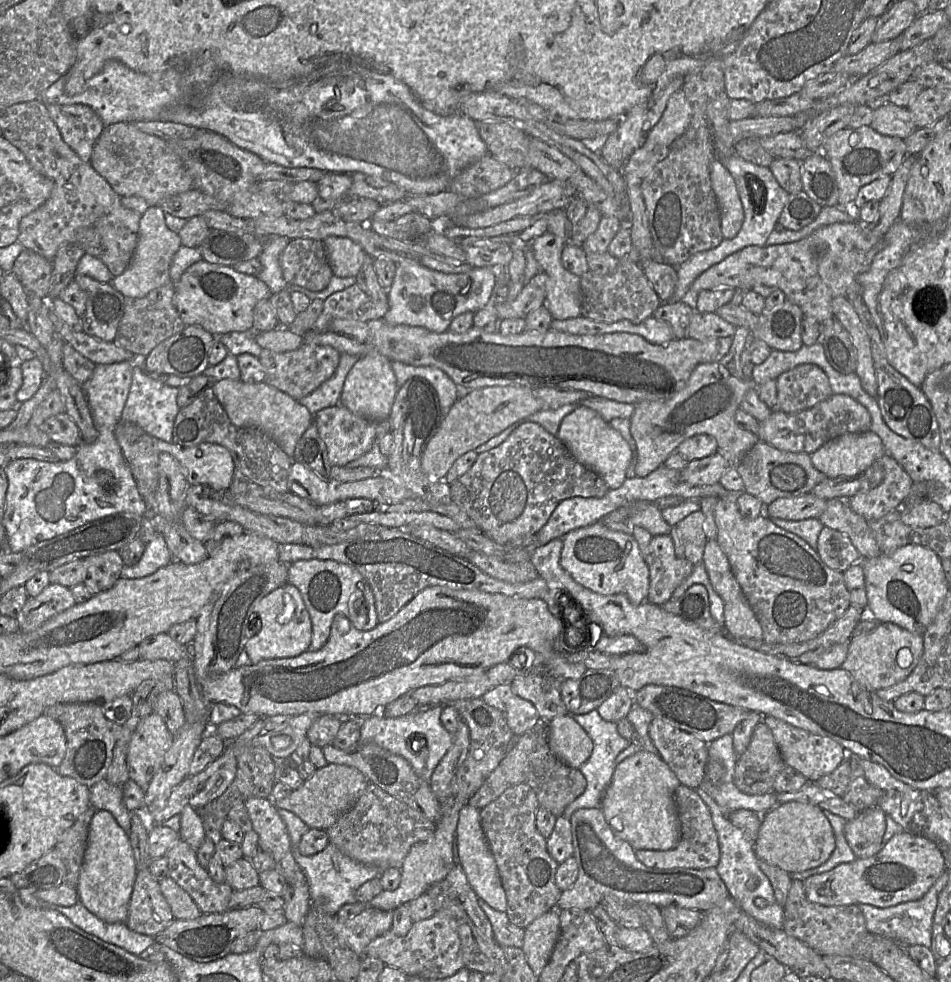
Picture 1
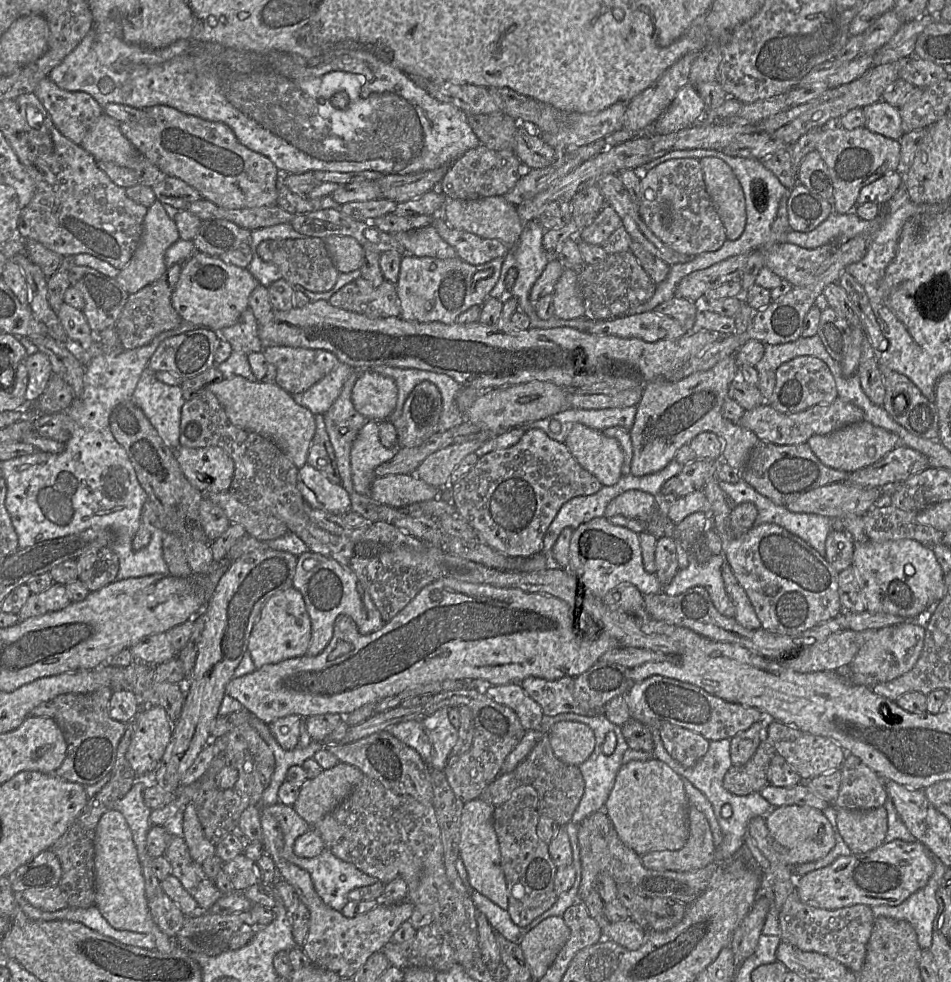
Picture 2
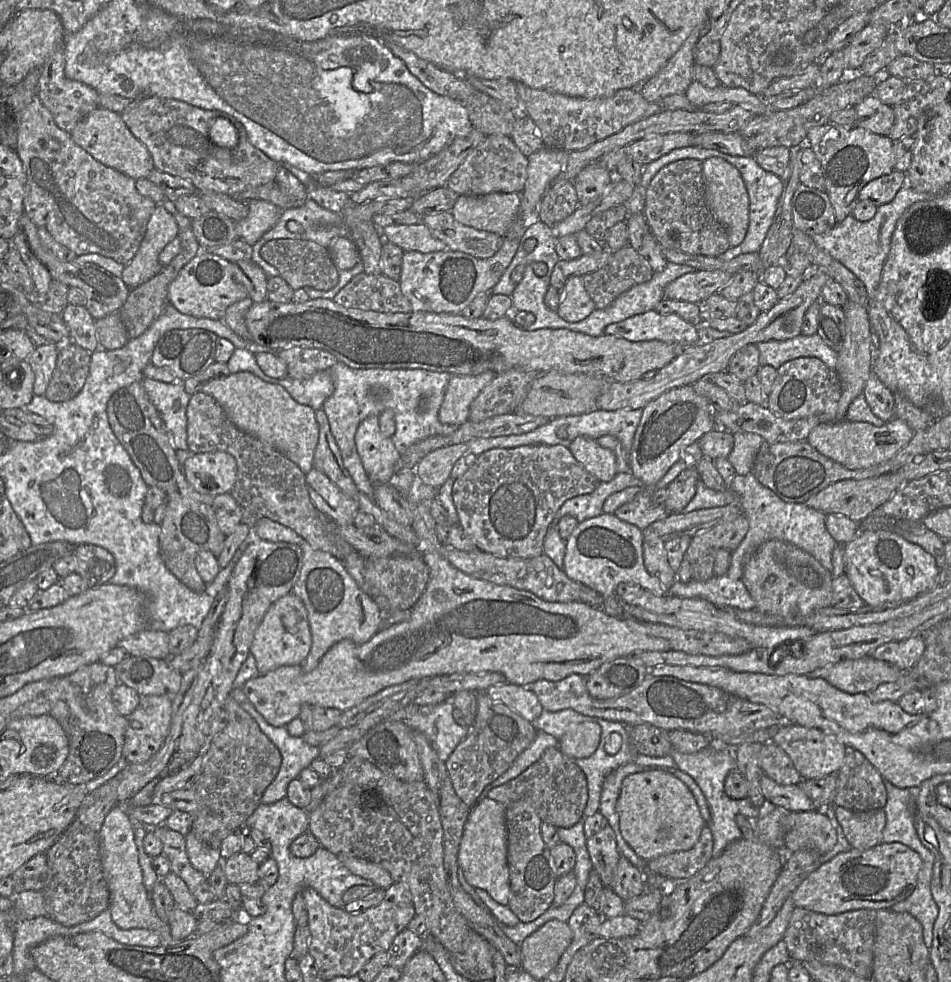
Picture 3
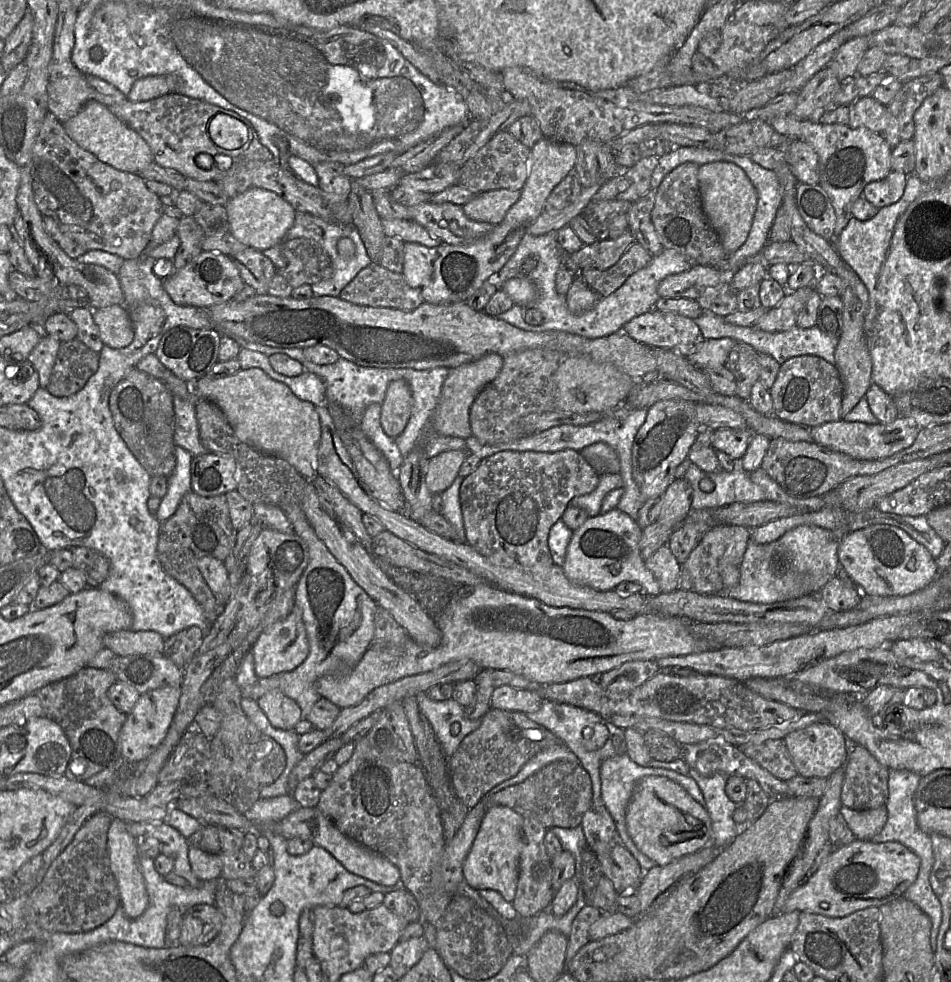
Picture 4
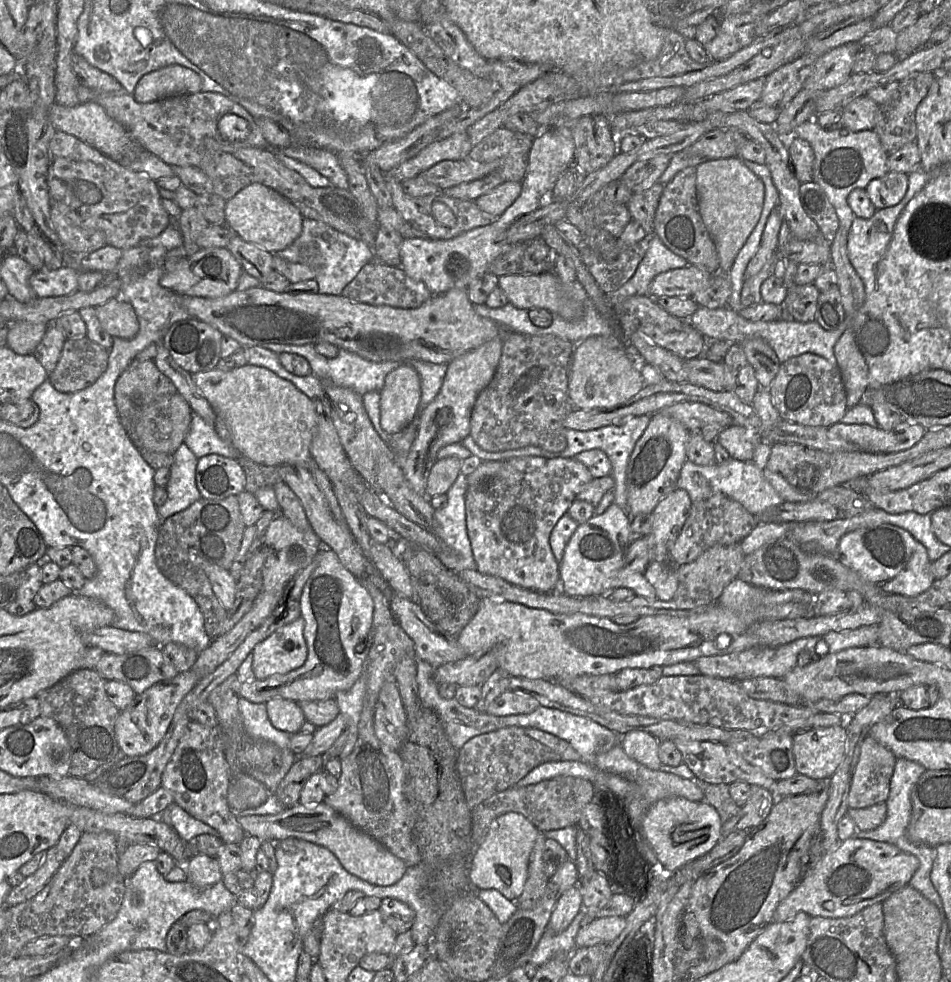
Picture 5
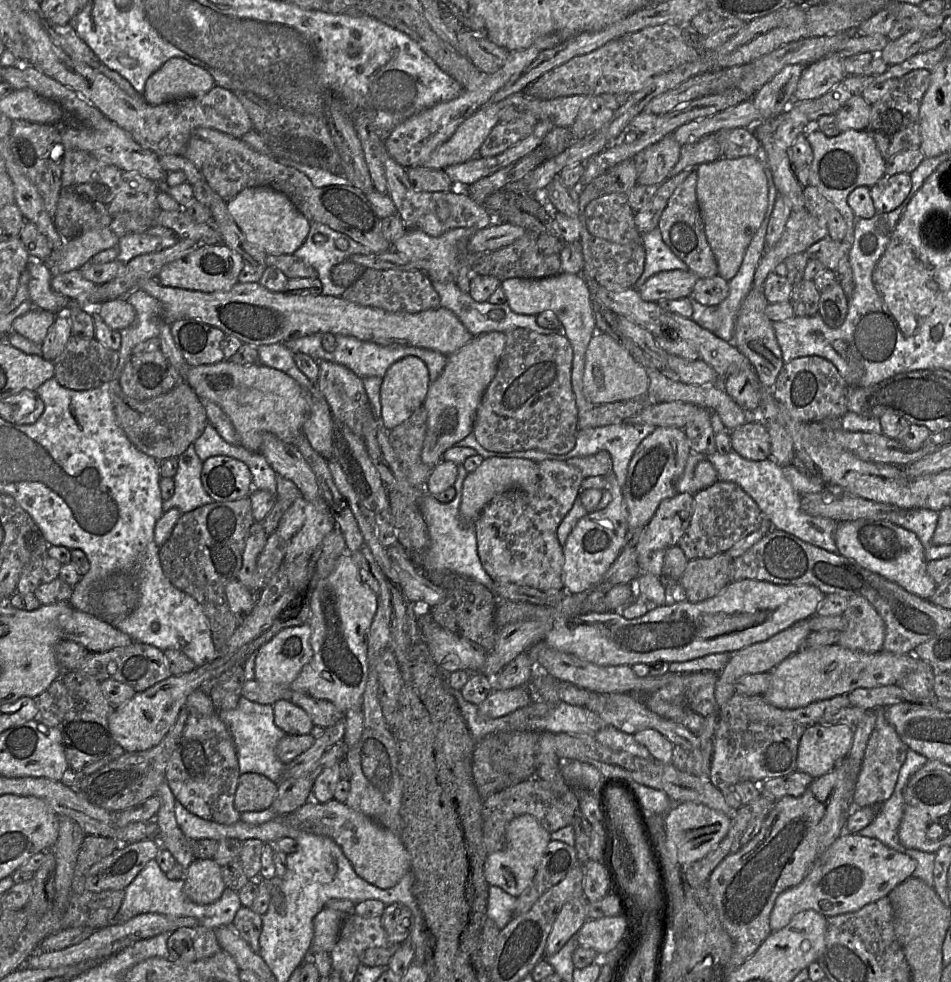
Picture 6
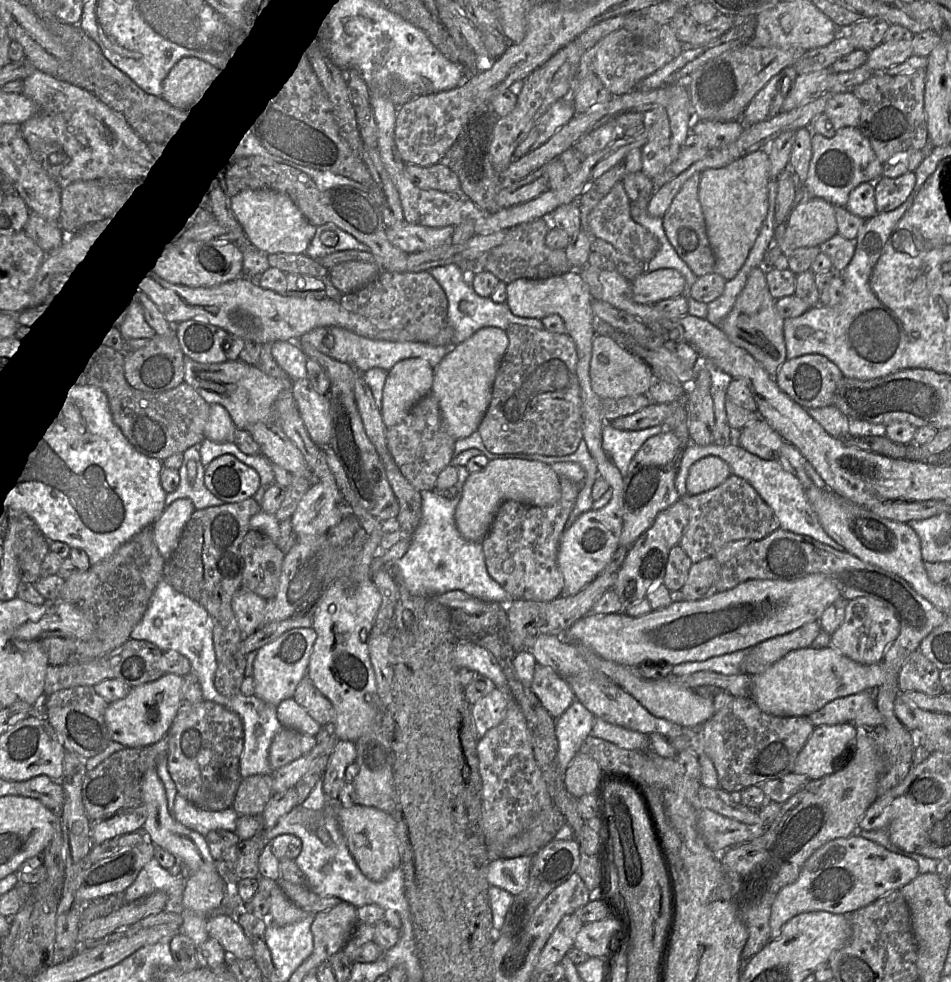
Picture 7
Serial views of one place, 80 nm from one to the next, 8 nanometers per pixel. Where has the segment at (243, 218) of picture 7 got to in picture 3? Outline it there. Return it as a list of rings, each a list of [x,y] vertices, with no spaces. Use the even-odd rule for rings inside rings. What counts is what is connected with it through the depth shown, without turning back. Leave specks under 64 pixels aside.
[[[250,200],[247,202],[248,214],[238,222],[239,238],[253,246],[281,216],[281,209],[266,200]]]

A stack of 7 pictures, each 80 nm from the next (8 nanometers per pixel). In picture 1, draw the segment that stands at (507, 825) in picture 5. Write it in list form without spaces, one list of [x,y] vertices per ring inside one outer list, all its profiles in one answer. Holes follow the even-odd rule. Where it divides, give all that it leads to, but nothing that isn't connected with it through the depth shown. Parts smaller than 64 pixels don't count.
[[[467,803],[463,805],[459,811],[456,837],[460,865],[466,874],[468,883],[476,895],[493,909],[505,912],[507,909],[506,893],[502,886],[495,858],[489,848],[481,826],[480,809],[470,806]]]

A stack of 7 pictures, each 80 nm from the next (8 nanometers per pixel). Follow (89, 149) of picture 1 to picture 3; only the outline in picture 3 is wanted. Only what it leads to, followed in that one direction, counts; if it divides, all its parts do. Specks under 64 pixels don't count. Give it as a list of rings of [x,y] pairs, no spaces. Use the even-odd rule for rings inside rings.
[[[62,46],[56,49],[41,67],[37,96],[51,112],[57,126],[71,133],[83,118],[99,107],[99,94],[82,82],[68,79],[65,75],[65,65],[65,50]]]

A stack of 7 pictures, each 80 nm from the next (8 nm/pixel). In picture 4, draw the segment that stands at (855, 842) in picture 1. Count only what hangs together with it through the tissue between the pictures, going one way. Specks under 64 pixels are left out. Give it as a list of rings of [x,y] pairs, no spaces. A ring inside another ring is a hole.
[[[885,804],[875,809],[854,810],[842,806],[840,815],[856,839],[871,840],[882,831],[887,822],[887,807]]]

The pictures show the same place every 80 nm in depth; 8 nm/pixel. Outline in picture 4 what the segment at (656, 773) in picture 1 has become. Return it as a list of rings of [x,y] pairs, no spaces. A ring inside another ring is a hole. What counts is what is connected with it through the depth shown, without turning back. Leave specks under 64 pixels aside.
[[[646,776],[636,782],[625,814],[627,831],[636,847],[658,866],[696,853],[711,844],[711,819],[706,807],[694,800],[679,784],[664,776]]]

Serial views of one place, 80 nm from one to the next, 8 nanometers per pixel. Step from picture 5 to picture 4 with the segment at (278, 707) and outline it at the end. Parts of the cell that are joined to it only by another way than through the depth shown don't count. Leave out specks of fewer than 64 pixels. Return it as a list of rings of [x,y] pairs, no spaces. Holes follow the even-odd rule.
[[[278,689],[268,690],[256,702],[275,729],[293,730],[302,720],[298,704]]]

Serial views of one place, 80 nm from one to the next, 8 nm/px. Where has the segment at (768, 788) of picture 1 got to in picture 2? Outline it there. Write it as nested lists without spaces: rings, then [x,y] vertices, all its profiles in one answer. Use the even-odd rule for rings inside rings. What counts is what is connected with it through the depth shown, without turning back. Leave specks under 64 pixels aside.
[[[765,728],[764,737],[752,758],[744,765],[732,765],[725,774],[725,789],[737,796],[760,792],[769,783],[767,772],[774,753],[775,749],[766,737]]]

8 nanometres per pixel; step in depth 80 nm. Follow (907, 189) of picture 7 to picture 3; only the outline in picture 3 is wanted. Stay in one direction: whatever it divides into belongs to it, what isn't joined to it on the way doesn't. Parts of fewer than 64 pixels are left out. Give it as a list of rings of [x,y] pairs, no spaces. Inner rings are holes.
[[[894,169],[864,185],[858,194],[859,200],[868,201],[876,207],[890,202],[905,184],[905,172]]]

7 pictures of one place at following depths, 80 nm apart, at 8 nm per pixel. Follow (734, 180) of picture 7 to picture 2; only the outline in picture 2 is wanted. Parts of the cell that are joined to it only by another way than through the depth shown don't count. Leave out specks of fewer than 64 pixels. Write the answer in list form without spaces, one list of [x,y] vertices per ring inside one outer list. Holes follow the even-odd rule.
[[[717,157],[701,159],[707,191],[723,222],[726,237],[737,240],[743,233],[746,221],[746,205],[742,187],[731,167]]]

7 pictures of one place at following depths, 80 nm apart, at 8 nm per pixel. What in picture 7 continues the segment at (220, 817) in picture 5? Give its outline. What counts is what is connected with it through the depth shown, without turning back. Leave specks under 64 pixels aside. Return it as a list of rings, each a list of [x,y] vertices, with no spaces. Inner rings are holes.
[[[203,700],[182,706],[168,732],[168,770],[178,794],[201,807],[211,786],[231,765],[238,765],[244,747],[240,717],[226,707]]]

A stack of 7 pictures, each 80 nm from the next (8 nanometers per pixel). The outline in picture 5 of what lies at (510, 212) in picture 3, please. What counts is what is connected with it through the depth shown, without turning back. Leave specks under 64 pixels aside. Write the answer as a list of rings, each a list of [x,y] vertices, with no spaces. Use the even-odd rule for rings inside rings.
[[[507,181],[478,197],[475,203],[481,211],[497,219],[515,202],[521,191],[522,182]]]

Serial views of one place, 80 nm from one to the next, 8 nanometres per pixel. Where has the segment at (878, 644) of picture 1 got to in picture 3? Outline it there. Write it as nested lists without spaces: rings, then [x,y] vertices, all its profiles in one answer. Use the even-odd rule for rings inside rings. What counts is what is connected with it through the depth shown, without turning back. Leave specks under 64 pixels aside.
[[[921,634],[891,641],[880,645],[870,653],[870,656],[895,665],[903,671],[908,671],[921,658],[925,650],[925,640]]]

